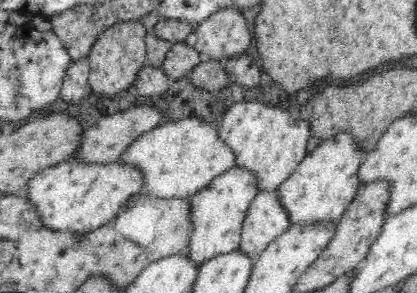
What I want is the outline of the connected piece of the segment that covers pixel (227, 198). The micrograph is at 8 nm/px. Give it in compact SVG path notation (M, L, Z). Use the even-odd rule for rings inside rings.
M233 167L215 177L207 187L190 197L192 204L193 233L189 243L189 254L199 265L219 254L239 248L243 224L246 223L253 199L258 197L260 177L247 167Z

